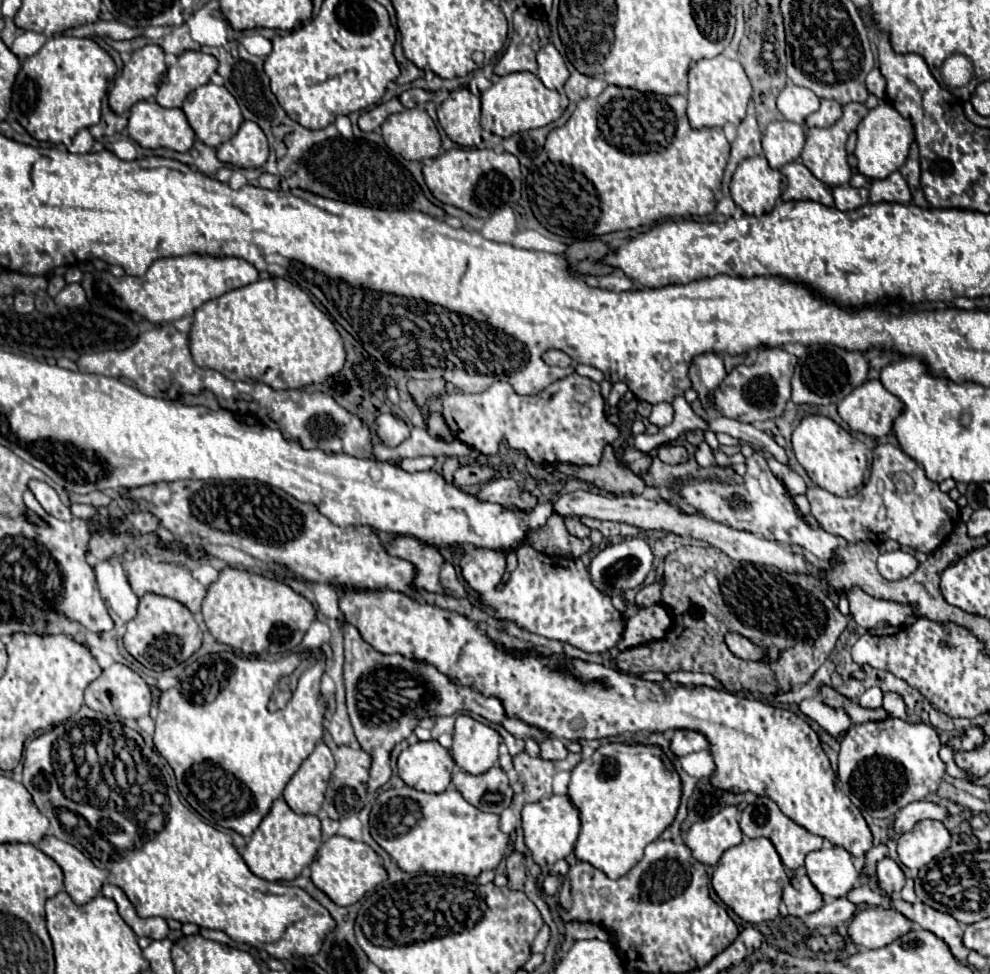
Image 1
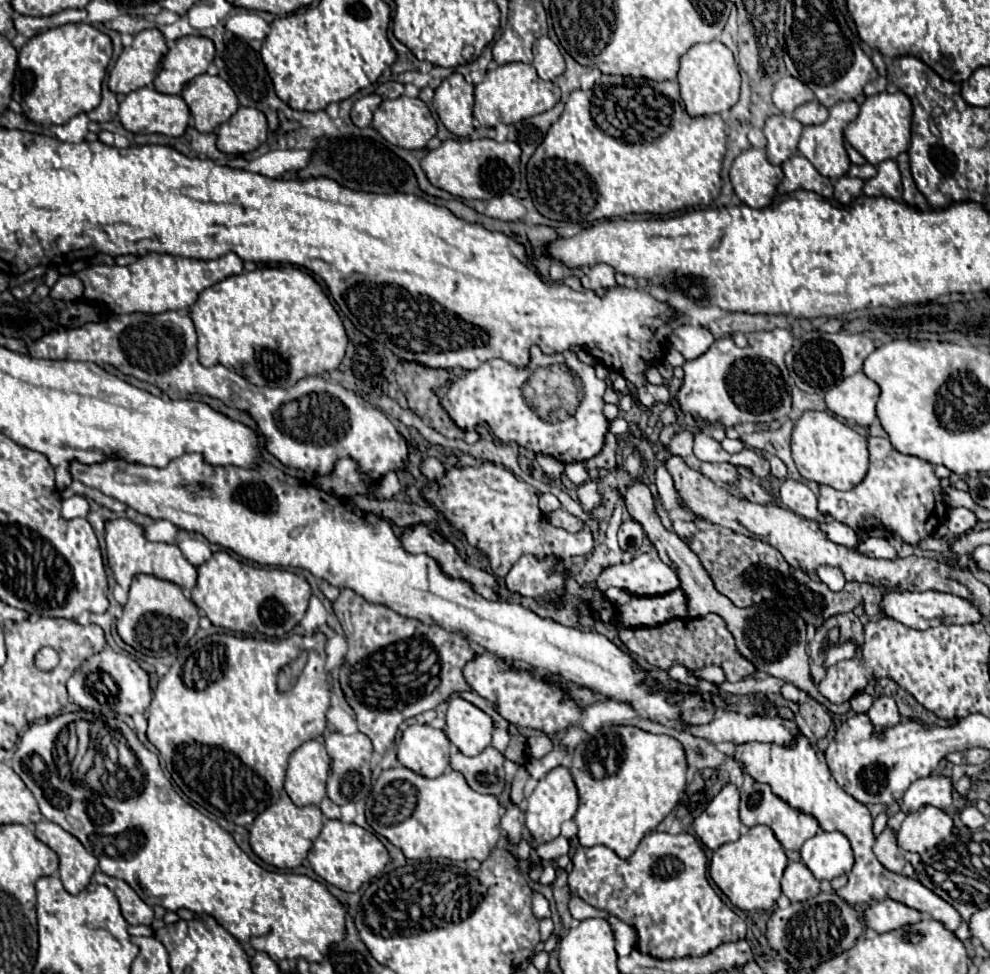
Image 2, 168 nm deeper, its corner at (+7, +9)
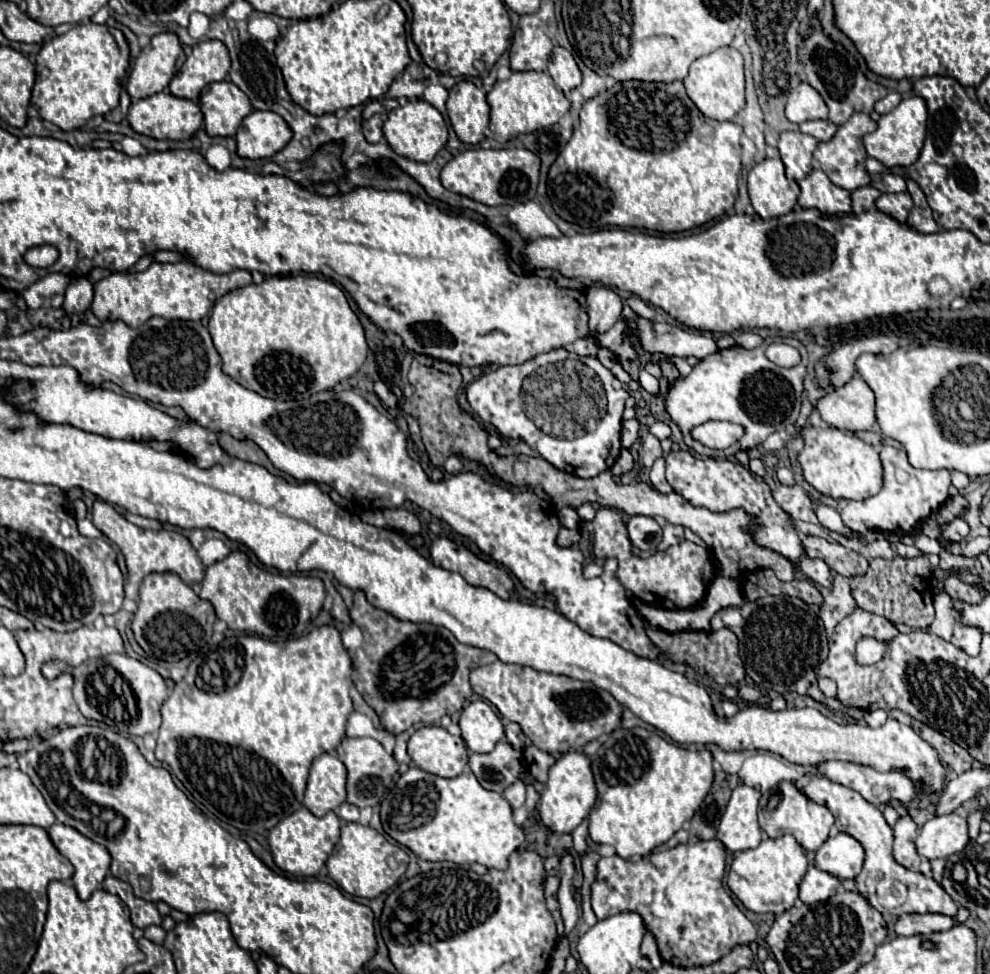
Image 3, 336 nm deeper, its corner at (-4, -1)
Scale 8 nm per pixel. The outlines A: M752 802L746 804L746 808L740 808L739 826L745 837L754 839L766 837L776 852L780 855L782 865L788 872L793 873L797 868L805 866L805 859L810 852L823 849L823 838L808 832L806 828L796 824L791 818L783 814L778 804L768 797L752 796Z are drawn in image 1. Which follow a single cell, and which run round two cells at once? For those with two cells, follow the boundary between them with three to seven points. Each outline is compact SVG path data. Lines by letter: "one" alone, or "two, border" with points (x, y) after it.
A: one

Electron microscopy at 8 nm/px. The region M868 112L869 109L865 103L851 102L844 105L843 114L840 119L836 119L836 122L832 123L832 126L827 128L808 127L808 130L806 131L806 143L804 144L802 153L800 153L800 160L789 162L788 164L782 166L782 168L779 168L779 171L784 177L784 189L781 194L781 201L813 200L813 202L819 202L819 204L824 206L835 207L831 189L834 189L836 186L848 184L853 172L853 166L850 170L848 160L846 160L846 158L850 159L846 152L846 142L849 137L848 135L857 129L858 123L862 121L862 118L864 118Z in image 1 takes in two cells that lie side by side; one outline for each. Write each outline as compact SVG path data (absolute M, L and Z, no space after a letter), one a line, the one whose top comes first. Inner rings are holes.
M851 102L844 105L843 114L840 119L836 119L836 122L832 123L832 126L827 128L808 127L806 131L806 143L800 153L800 160L814 174L815 178L818 178L830 189L850 182L853 166L850 170L848 160L846 160L846 158L850 159L846 152L846 142L848 135L857 129L858 123L868 112L869 109L865 103Z
M801 160L789 162L779 171L784 177L781 201L813 200L824 206L835 207L831 189L815 178Z

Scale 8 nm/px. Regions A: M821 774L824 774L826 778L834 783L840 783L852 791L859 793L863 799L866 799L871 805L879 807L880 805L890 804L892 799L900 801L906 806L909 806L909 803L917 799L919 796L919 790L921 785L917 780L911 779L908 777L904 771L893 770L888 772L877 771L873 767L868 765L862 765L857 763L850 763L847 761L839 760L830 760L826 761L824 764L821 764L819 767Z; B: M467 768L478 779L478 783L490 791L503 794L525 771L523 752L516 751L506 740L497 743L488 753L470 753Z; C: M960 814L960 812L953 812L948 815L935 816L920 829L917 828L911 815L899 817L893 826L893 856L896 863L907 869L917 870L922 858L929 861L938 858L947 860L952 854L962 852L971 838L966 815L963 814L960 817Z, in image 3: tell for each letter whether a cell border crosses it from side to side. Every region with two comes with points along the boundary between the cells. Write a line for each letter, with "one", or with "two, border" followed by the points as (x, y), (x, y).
A: one
B: one
C: two, border (919, 829), (914, 846), (915, 851), (921, 858)

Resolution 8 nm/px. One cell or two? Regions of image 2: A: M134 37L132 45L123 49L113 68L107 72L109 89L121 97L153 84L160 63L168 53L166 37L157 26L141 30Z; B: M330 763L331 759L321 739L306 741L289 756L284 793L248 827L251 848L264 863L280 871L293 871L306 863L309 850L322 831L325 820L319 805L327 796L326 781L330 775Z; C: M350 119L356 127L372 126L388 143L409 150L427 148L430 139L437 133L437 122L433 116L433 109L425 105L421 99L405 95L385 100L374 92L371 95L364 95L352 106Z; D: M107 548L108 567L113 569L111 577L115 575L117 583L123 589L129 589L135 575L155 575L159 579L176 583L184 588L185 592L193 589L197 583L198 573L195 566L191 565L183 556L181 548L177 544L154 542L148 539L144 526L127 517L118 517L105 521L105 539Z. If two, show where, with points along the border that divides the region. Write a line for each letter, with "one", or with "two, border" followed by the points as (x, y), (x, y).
A: one
B: two, border (284, 792), (298, 806), (307, 804), (316, 804), (318, 806)
C: two, border (384, 100), (372, 113), (372, 125)
D: one

